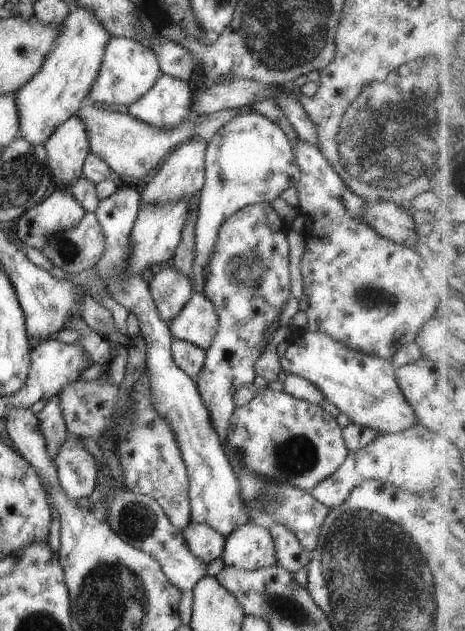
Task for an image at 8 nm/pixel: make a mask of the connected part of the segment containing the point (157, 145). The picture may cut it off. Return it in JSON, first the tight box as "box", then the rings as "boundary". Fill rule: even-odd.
{"box":[75,102,239,183],"boundary":[[[84,102],[75,112],[75,116],[83,122],[83,126],[87,130],[90,152],[96,154],[109,166],[118,181],[132,183],[143,178],[149,170],[155,168],[179,142],[191,139],[192,136],[199,136],[207,142],[216,130],[239,114],[239,110],[236,109],[225,109],[202,115],[190,114],[179,126],[173,126],[171,130],[167,130],[167,128],[157,128],[157,126],[149,126],[145,122],[139,122],[126,113],[99,110],[99,108]]]}

